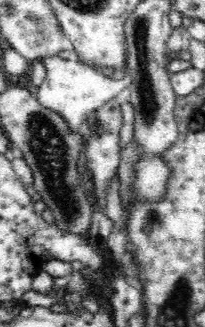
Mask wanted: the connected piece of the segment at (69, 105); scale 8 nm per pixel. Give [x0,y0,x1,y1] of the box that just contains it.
[34,55,132,135]

